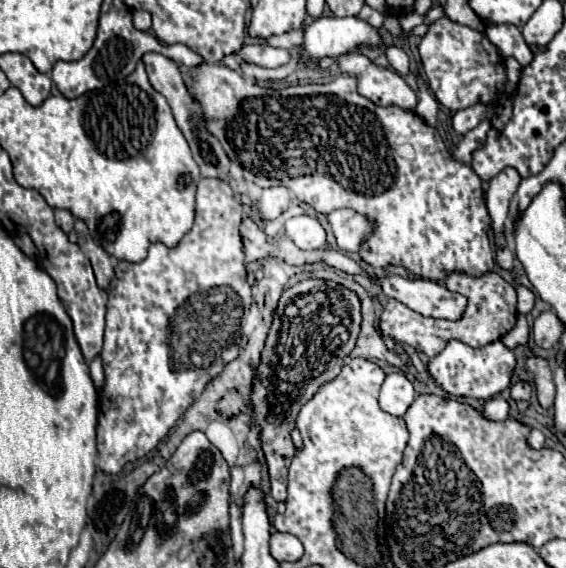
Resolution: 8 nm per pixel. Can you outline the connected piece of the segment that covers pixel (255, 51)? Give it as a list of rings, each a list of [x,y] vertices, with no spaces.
[[[247,42],[237,52],[223,56],[223,60],[221,60],[221,64],[225,64],[231,70],[239,70],[241,64],[245,64],[245,62],[257,64],[263,68],[277,68],[277,66],[283,66],[289,62],[289,50],[271,48],[265,42],[257,42],[257,44]]]

